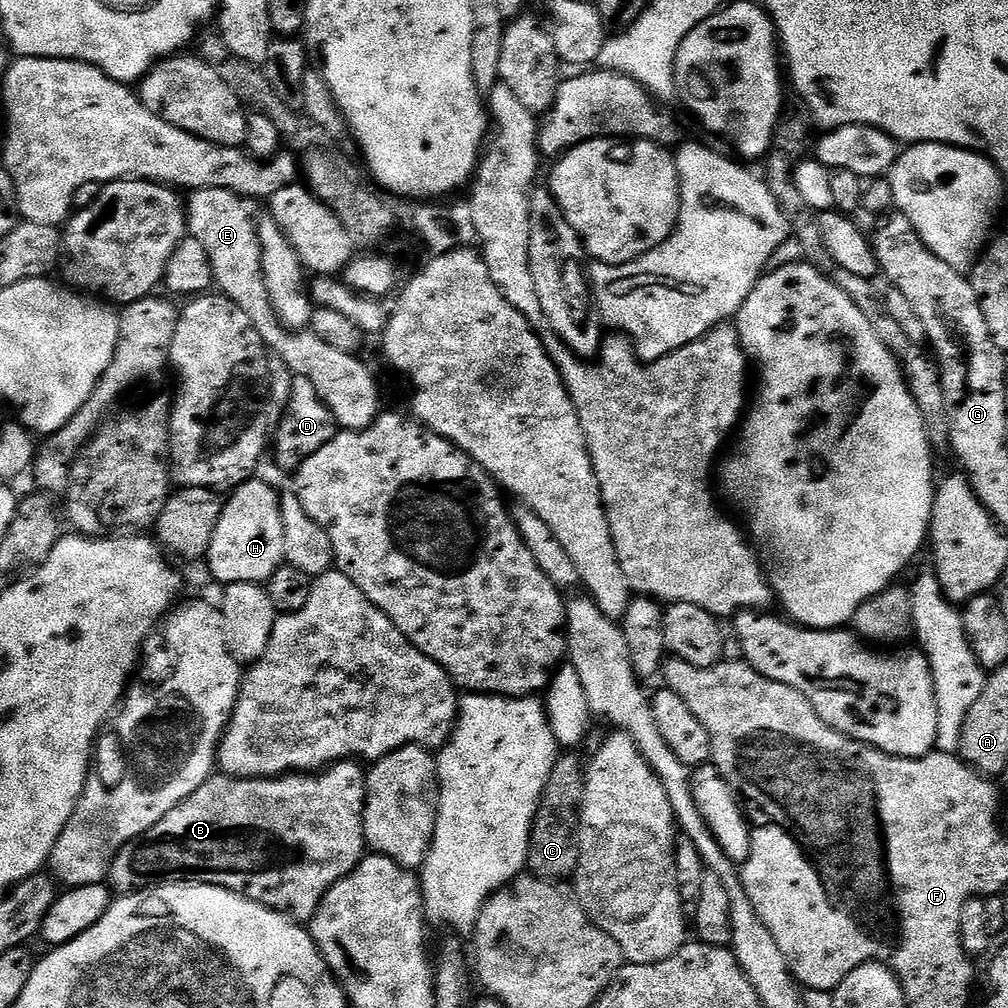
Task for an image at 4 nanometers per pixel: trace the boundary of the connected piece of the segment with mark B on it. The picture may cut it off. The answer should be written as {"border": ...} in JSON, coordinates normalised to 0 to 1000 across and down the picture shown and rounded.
{"border":[[[352,753],[338,754],[313,768],[260,774],[211,768],[165,812],[131,833],[113,851],[105,873],[116,890],[160,877],[207,877],[228,883],[295,915],[309,915],[322,887],[356,859],[363,848],[363,766]]]}

